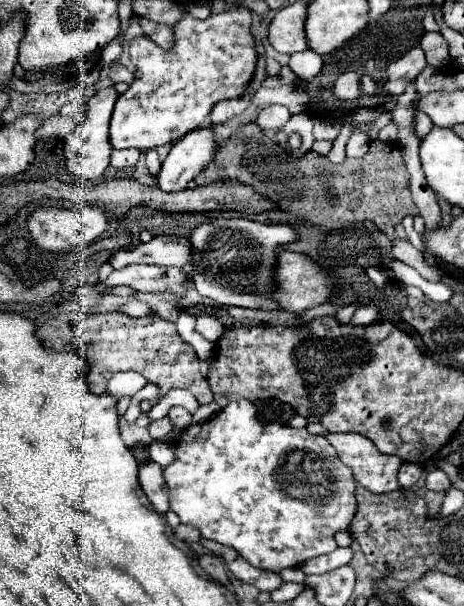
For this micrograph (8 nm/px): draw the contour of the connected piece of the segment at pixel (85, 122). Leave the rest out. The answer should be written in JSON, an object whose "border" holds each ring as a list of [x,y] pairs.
{"border":[[[115,87],[99,89],[85,105],[83,105],[83,119],[79,121],[77,129],[65,139],[65,165],[81,179],[97,179],[109,165],[111,157],[111,141],[109,141],[109,119],[113,113],[113,105],[117,101]]]}

